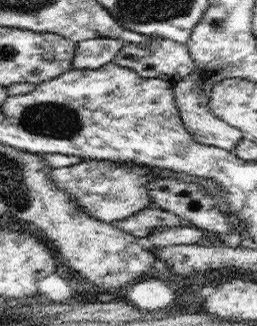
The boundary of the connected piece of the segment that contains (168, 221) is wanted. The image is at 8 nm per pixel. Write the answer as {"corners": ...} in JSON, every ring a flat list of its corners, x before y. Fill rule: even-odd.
{"corners":[[145,208,122,220,114,222,119,229,146,240,148,233,158,227,177,227,183,220,163,208]]}

